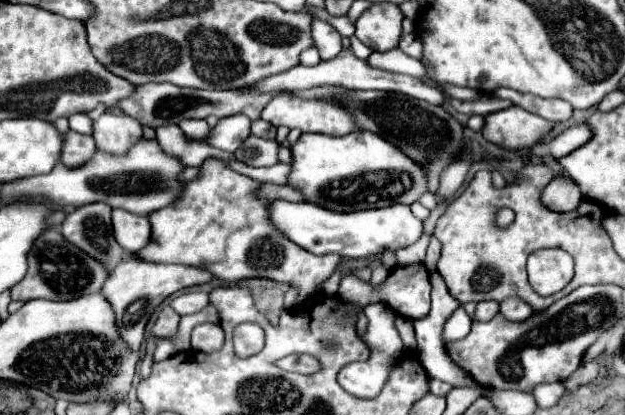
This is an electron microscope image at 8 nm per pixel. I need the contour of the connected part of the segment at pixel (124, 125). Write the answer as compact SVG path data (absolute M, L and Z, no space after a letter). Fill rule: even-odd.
M107 111L93 123L93 139L97 149L111 155L125 155L141 137L141 123L123 113Z

